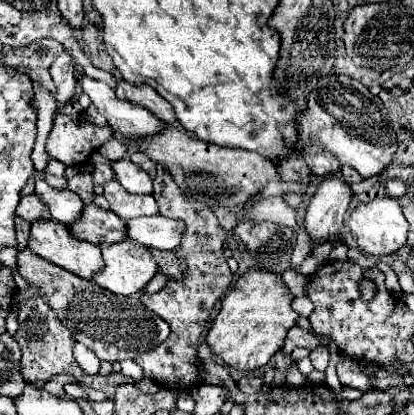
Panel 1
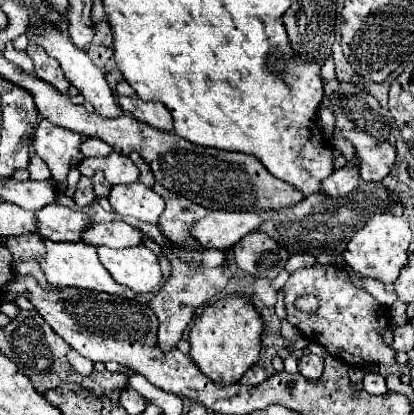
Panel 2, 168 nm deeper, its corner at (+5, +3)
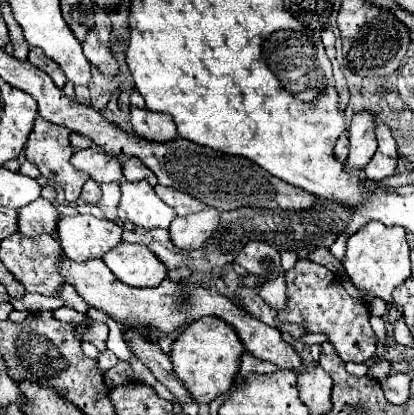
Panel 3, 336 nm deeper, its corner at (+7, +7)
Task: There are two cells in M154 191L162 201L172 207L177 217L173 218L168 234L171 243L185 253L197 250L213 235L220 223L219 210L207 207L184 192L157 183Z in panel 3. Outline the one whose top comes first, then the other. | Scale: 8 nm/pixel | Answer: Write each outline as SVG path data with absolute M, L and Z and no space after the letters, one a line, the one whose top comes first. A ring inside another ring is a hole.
M157 183L154 191L162 201L172 207L177 216L184 217L197 213L197 211L207 210L207 205L200 200L195 200L193 196L189 196L184 192L173 190L169 186L162 186Z
M207 207L207 210L192 215L173 218L167 230L173 246L187 253L205 244L219 223L219 210Z

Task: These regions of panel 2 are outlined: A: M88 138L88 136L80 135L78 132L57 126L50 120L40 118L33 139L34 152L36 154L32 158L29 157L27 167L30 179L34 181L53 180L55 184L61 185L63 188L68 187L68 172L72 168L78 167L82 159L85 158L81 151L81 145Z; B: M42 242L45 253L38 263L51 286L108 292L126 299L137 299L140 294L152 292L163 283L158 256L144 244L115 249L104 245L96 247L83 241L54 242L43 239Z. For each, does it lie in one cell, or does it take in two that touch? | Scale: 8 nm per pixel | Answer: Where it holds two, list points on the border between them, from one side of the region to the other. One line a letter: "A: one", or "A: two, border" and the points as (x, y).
A: two, border (36, 153), (46, 164), (52, 179)
B: two, border (97, 247), (98, 259), (108, 274), (116, 282), (138, 295)

